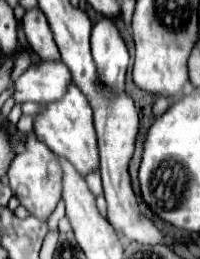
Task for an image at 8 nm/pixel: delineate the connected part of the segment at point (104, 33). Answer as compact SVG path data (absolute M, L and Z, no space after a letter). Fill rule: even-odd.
M98 19L92 27L92 57L98 65L98 73L100 73L100 81L114 93L120 93L124 91L124 75L126 75L126 69L128 69L128 49L126 49L126 43L116 27L116 23L112 19Z

